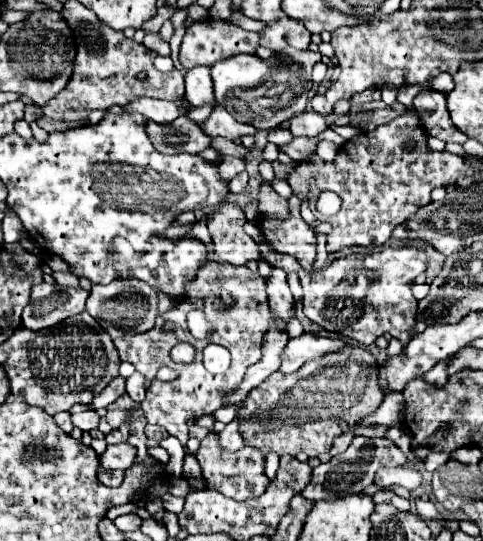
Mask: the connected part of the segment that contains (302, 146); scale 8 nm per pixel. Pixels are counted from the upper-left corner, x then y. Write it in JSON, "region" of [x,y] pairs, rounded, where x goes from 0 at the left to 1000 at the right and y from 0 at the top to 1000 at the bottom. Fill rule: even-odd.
{"region":[[[621,251],[621,255],[605,255],[605,262],[580,270],[576,277],[596,285],[609,299],[621,299],[621,296],[634,296],[638,288],[650,285],[654,277],[654,266],[658,259],[654,255],[638,255],[638,251]]]}

